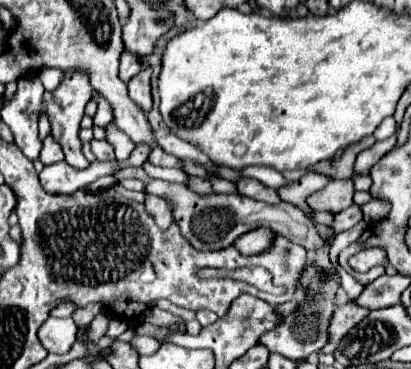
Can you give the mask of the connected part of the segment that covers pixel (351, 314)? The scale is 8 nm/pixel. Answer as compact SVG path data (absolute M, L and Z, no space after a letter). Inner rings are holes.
M353 301L339 307L333 313L333 325L329 325L329 333L333 333L333 337L329 337L329 345L321 349L321 353L333 353L333 349L337 349L337 341L341 341L341 337L345 337L345 333L349 333L349 329L359 325L361 319L365 319L367 315L369 315L369 309Z

